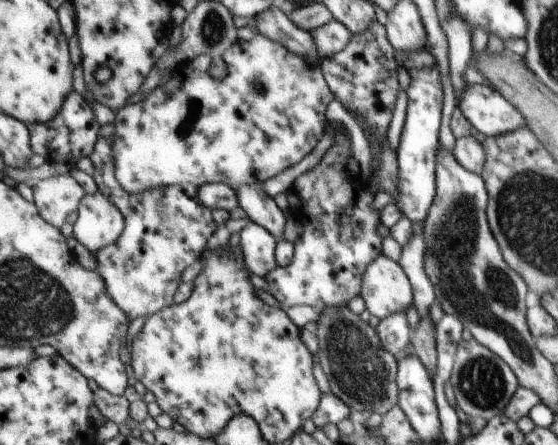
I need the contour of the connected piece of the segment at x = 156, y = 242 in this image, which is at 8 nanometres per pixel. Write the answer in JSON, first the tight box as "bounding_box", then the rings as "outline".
{"bounding_box":[90,122,218,321],"outline":[[[110,122],[101,127],[99,143],[95,145],[95,152],[90,156],[94,163],[94,179],[102,193],[105,193],[123,211],[125,215],[125,230],[108,251],[96,254],[96,270],[107,281],[107,293],[129,315],[129,321],[136,317],[148,318],[155,313],[162,312],[164,308],[174,304],[174,295],[180,287],[182,275],[186,267],[201,259],[206,250],[206,239],[214,235],[218,229],[213,209],[204,205],[199,198],[198,186],[192,184],[178,184],[162,186],[139,194],[130,193],[120,183],[116,175],[114,144],[117,127]]]}

